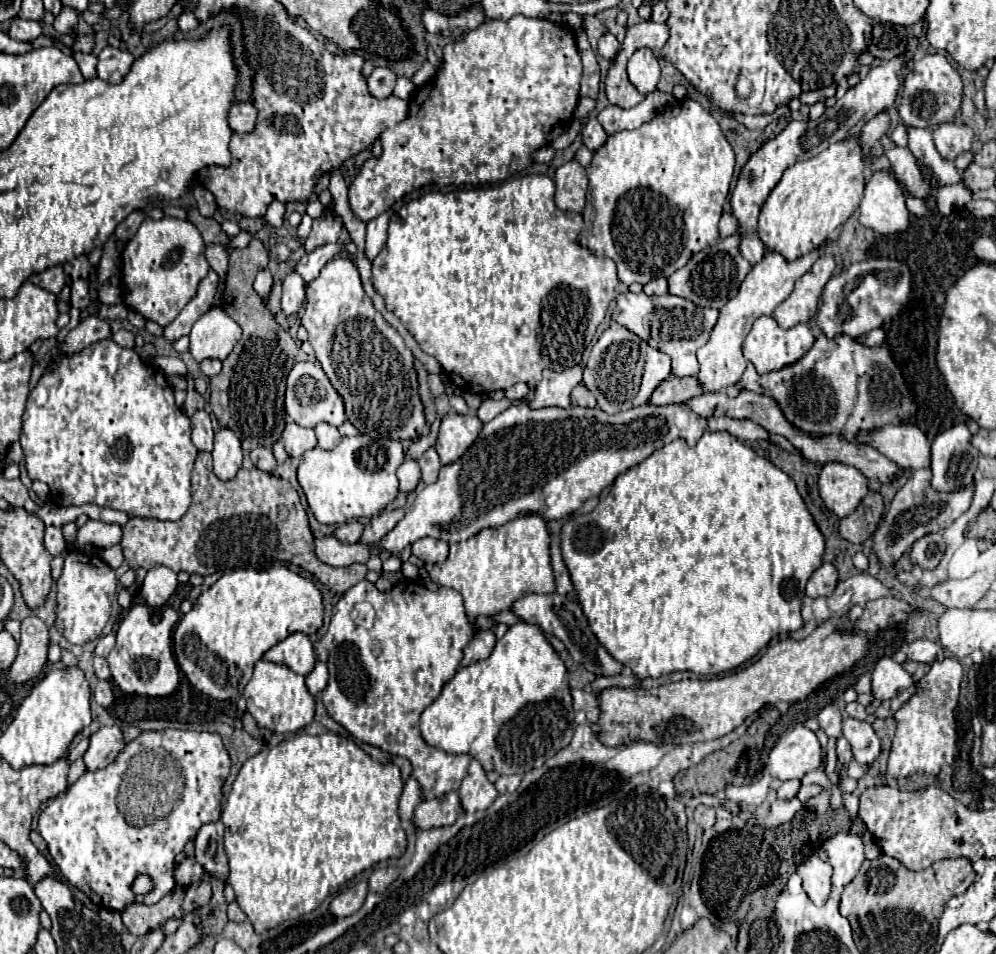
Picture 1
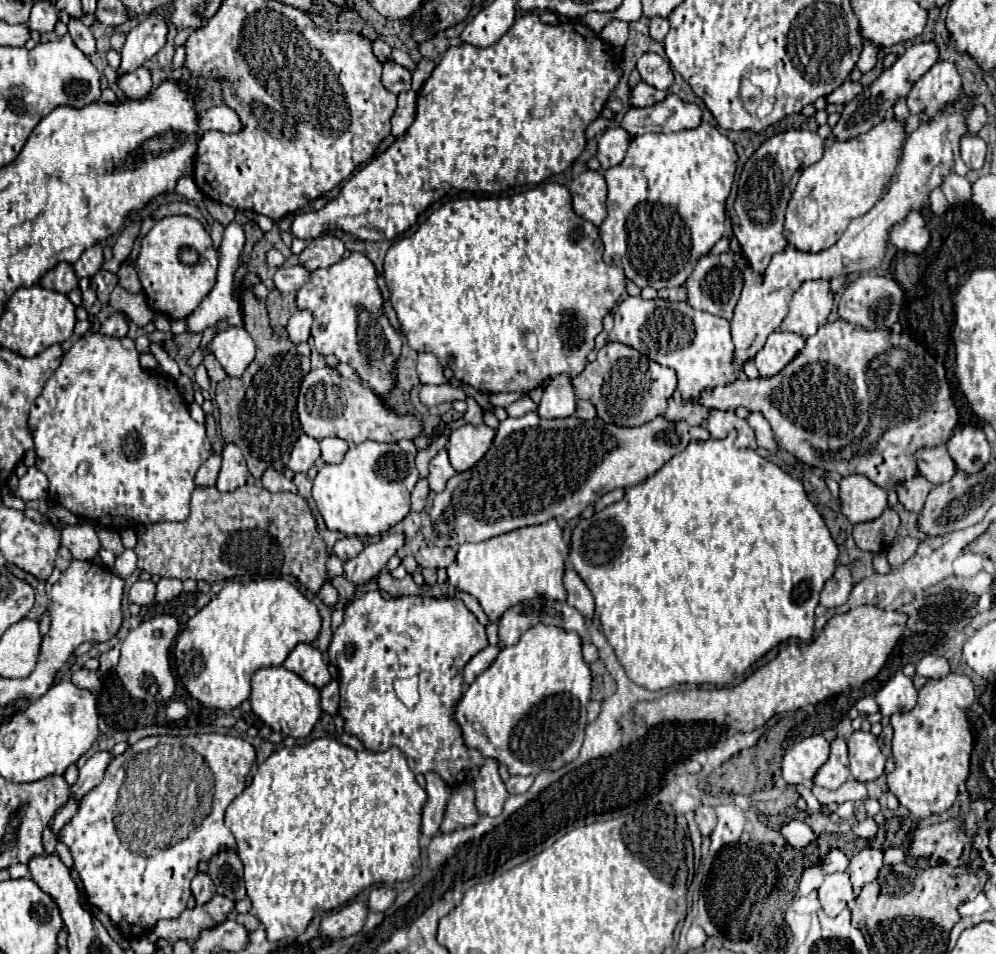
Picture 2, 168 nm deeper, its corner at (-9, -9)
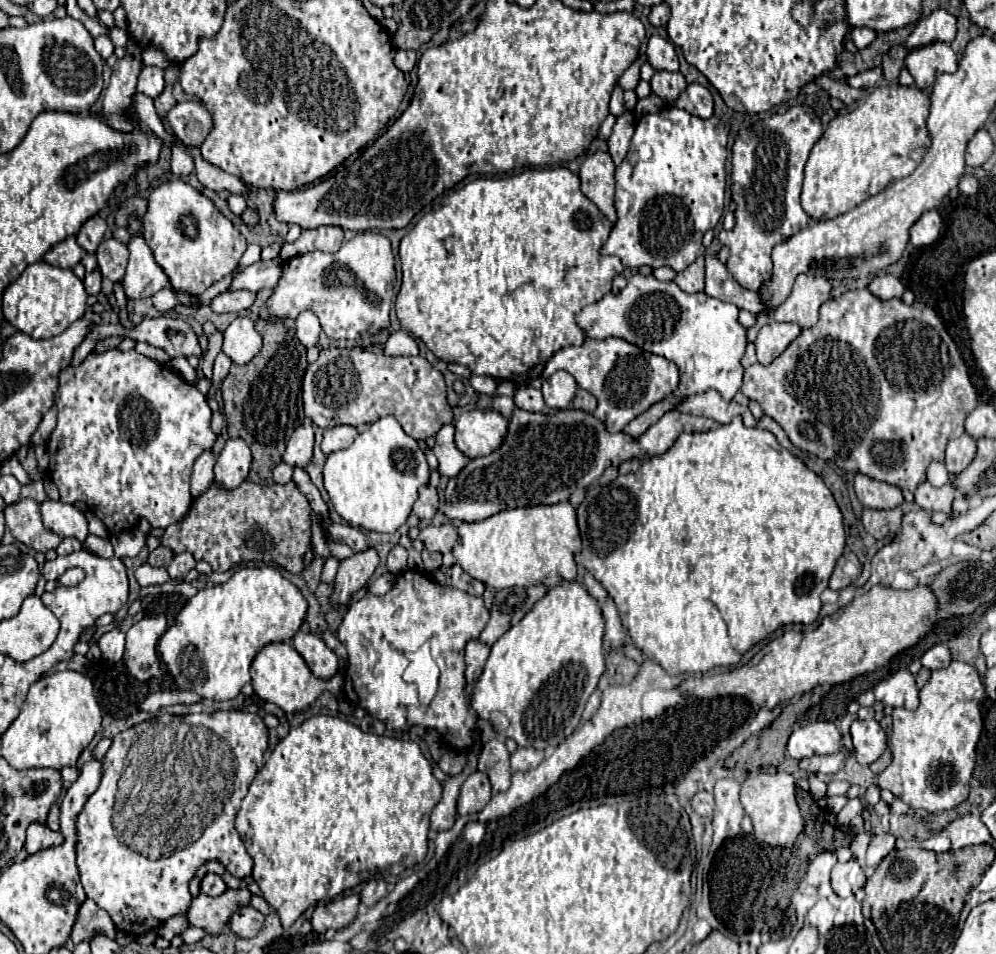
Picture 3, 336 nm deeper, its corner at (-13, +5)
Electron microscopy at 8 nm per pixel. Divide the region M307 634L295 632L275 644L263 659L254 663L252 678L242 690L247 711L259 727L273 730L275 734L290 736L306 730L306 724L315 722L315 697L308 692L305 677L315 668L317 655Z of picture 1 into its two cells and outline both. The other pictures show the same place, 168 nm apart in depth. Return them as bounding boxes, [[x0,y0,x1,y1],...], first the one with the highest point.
[[263,632,317,677],[242,659,315,736]]

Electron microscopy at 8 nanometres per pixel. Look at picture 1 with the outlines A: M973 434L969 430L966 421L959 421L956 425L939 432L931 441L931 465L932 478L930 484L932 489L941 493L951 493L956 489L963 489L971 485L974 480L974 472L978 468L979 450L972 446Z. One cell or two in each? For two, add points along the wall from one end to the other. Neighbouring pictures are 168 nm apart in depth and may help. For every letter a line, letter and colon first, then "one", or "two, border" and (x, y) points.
A: one

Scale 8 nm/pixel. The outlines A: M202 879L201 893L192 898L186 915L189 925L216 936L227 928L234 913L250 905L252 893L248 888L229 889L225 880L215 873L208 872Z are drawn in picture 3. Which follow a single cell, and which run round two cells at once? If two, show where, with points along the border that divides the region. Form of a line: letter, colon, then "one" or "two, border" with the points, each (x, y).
A: two, border (227, 887), (218, 895), (200, 894)

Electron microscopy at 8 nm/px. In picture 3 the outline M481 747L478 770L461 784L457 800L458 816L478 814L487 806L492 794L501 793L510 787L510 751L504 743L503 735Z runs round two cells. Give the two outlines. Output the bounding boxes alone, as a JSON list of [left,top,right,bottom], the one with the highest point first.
[[478,735,512,794],[457,770,492,816]]

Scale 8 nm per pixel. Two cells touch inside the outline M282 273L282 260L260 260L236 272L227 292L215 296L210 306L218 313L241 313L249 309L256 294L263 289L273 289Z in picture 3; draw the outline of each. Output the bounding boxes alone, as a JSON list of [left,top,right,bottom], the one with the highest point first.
[[227,260,282,294],[210,290,256,313]]

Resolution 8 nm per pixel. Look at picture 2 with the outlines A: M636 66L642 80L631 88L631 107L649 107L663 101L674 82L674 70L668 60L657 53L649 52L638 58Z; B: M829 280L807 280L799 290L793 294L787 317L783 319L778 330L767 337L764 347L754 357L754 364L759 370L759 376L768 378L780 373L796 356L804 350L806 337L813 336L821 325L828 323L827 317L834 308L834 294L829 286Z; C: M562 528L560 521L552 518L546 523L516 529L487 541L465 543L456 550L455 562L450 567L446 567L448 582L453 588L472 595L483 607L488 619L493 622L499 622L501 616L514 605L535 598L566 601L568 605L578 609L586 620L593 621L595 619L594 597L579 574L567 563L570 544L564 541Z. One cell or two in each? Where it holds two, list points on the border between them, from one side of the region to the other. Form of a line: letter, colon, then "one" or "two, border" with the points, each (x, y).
A: two, border (641, 80), (657, 89), (667, 91)
B: two, border (778, 330), (795, 332), (805, 338)
C: two, border (568, 564), (563, 569), (562, 574), (566, 600)

